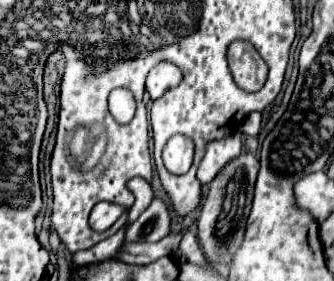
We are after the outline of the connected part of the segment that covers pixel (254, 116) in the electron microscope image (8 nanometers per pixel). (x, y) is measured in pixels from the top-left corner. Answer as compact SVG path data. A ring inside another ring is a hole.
M254 111L246 116L246 119L240 125L239 130L241 133L253 137L258 136L261 131L262 114Z

